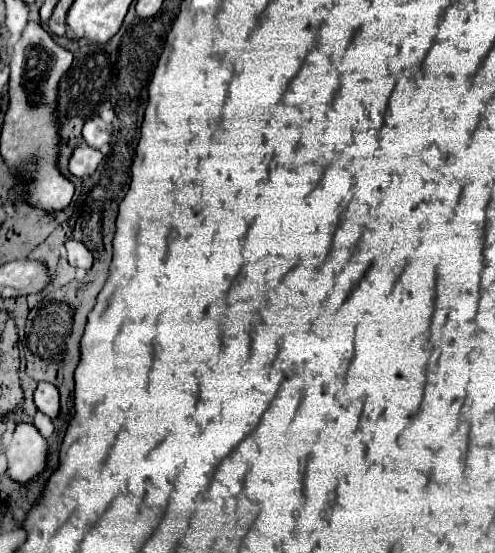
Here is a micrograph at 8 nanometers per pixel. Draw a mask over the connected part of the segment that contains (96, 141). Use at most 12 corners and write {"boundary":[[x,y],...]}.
{"boundary":[[101,118],[83,124],[83,140],[93,148],[109,144],[107,124]]}

